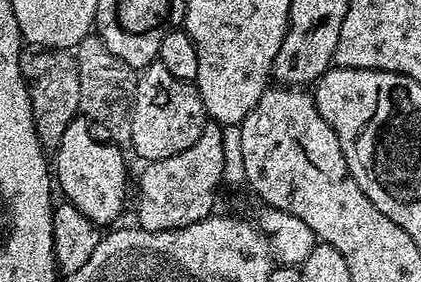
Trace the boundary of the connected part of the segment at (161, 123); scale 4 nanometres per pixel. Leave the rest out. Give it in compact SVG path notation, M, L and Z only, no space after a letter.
M157 60L141 70L135 87L134 110L131 112L130 145L143 157L143 162L168 159L168 155L180 155L180 151L188 151L188 147L192 147L192 143L200 139L207 123L206 108L198 94L197 84L184 79L176 79L176 75L171 75L168 67L164 67L164 63Z

